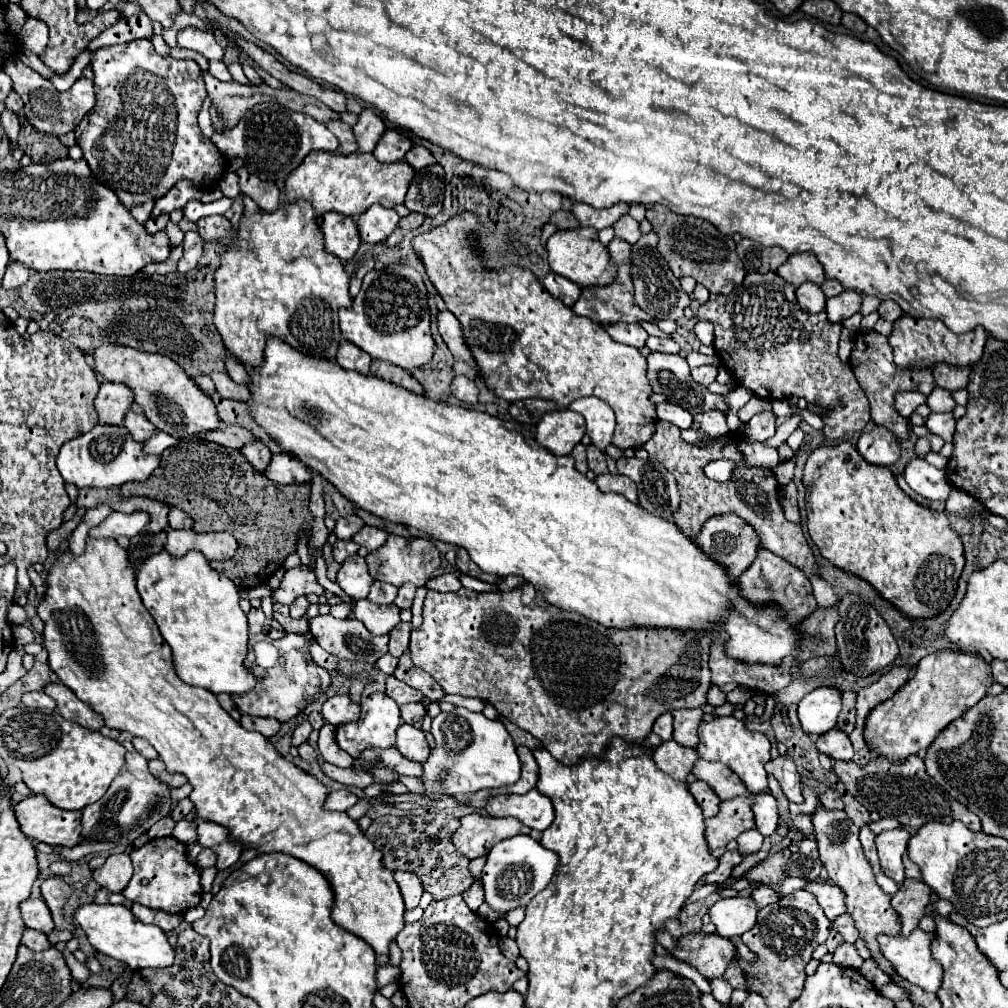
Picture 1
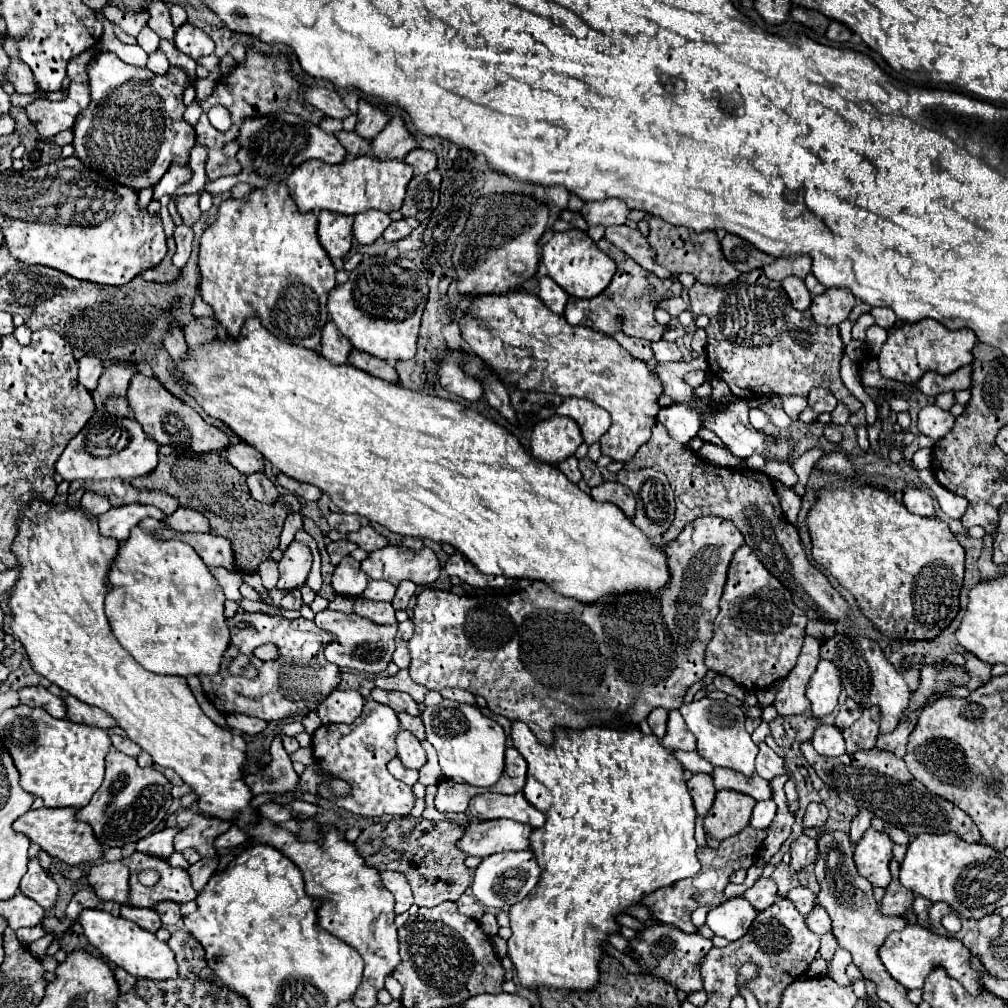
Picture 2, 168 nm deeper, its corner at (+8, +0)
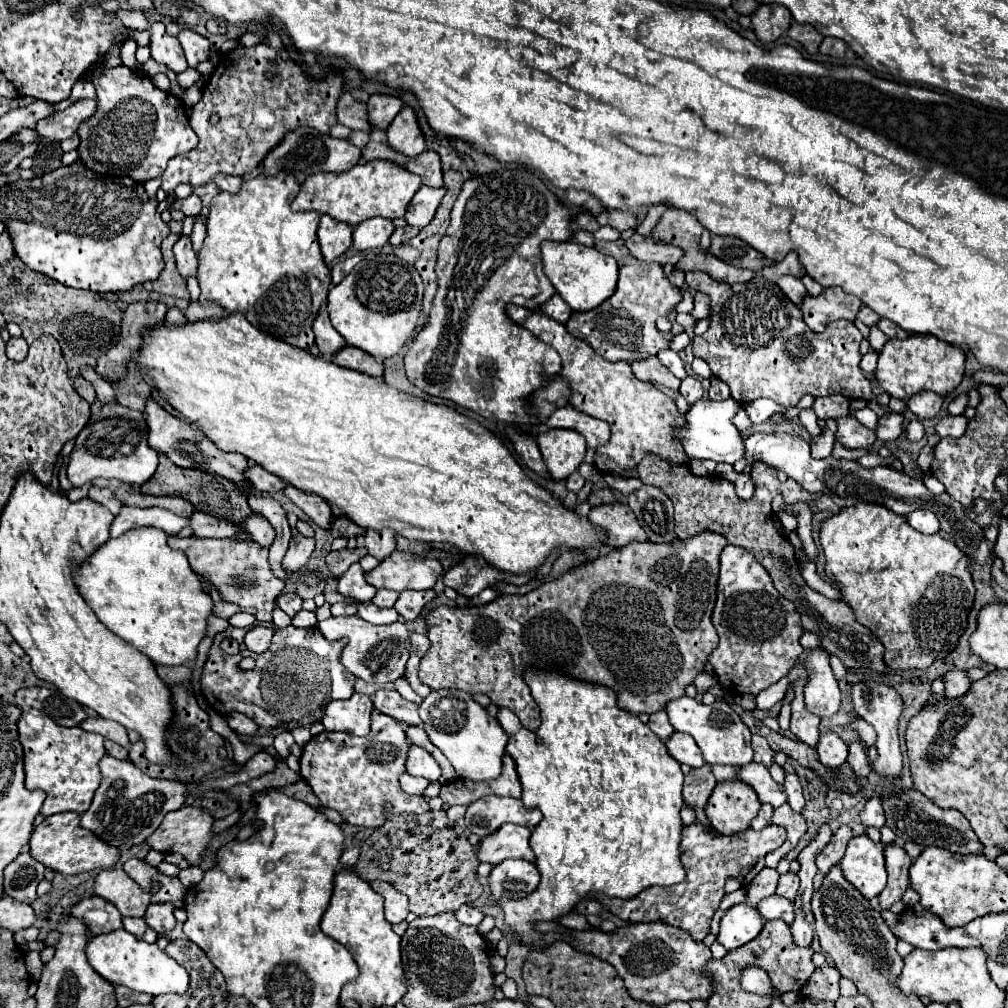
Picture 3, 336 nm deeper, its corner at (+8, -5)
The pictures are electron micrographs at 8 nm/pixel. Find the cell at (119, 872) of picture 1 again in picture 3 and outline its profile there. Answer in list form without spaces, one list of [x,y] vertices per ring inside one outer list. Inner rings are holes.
[[[122,869],[100,871],[94,883],[96,895],[114,903],[126,917],[144,917],[150,905],[150,895],[142,891]]]

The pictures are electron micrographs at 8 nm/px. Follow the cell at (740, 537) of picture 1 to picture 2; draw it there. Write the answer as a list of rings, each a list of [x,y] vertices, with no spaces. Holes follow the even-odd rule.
[[[718,516],[696,518],[676,540],[660,544],[672,570],[672,582],[666,590],[636,592],[616,600],[606,598],[594,606],[564,598],[548,590],[544,582],[532,582],[528,588],[510,596],[456,596],[446,590],[424,588],[416,596],[412,618],[414,636],[408,640],[412,656],[408,668],[410,676],[428,690],[440,692],[450,686],[468,690],[474,696],[484,696],[494,714],[506,716],[510,722],[524,722],[542,746],[554,744],[554,730],[586,730],[592,726],[618,728],[624,714],[638,726],[652,708],[680,708],[686,690],[708,672],[704,666],[704,650],[712,640],[712,624],[718,614],[728,568],[740,546],[744,546],[744,536],[730,520]]]

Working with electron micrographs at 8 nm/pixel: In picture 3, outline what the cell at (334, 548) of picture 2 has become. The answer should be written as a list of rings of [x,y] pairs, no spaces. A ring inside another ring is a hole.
[[[356,547],[356,549],[342,549],[342,551],[330,551],[326,555],[326,565],[336,577],[340,577],[340,575],[344,575],[348,571],[348,567],[352,563],[358,563],[364,555],[368,555],[368,551],[360,549],[360,547]]]

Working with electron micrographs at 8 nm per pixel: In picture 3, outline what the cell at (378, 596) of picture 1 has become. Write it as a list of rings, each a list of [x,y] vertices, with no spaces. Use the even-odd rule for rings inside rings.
[[[380,589],[380,591],[374,595],[372,603],[374,603],[374,605],[378,605],[378,607],[394,607],[396,599],[398,599],[398,593],[396,593],[396,591]]]

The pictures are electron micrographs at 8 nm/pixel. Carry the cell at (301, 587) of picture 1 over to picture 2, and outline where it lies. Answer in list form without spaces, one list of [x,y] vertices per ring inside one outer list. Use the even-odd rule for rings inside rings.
[[[294,540],[286,552],[284,558],[278,562],[280,570],[280,580],[278,580],[278,590],[290,592],[294,588],[300,588],[306,584],[306,578],[312,568],[312,552],[306,544]]]

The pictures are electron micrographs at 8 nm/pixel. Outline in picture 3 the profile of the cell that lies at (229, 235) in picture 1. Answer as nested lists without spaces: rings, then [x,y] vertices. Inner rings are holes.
[[[192,193],[192,195],[186,197],[186,199],[176,199],[172,207],[174,207],[174,209],[180,209],[186,217],[190,217],[190,215],[198,215],[198,213],[200,213],[200,209],[202,209],[202,201],[200,201],[198,195]]]

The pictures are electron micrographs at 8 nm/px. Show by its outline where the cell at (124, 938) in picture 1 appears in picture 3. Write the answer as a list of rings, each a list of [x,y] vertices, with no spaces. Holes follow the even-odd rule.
[[[118,929],[106,935],[92,937],[88,943],[88,961],[98,975],[102,975],[112,985],[124,985],[138,993],[148,993],[152,997],[162,993],[182,995],[188,989],[188,971],[168,957],[156,943],[146,943],[132,937],[128,931]]]

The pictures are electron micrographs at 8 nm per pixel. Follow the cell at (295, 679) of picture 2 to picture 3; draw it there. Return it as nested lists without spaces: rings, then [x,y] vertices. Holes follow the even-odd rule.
[[[228,627],[226,631],[214,637],[214,643],[208,651],[206,665],[202,669],[202,695],[206,703],[220,715],[230,715],[232,711],[240,711],[256,721],[260,727],[278,727],[286,725],[286,729],[310,727],[320,721],[324,709],[334,699],[350,699],[354,693],[354,675],[346,671],[340,663],[340,655],[346,639],[328,641],[316,627],[298,629],[284,627],[276,629],[272,637],[272,645],[264,653],[250,653],[244,647],[246,629]],[[224,637],[232,637],[240,645],[238,655],[226,655],[220,649],[220,641]],[[242,657],[254,657],[256,667],[252,671],[240,671],[238,661]]]

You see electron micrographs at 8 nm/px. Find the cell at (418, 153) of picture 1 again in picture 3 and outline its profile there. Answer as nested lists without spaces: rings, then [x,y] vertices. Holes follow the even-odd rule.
[[[426,149],[424,153],[412,157],[406,165],[406,169],[414,175],[422,177],[422,183],[428,187],[442,187],[442,169],[440,169],[440,157],[436,151]]]

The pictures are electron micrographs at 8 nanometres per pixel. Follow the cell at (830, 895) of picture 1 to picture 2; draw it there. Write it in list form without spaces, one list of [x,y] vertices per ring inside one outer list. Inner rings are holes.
[[[796,886],[792,892],[788,892],[786,898],[790,898],[798,906],[800,914],[806,914],[806,916],[816,908],[816,894],[806,886]]]

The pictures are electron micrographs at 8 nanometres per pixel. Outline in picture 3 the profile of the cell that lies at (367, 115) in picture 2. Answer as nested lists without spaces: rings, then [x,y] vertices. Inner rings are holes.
[[[370,95],[370,99],[368,99],[370,125],[374,129],[386,129],[400,109],[402,109],[402,99],[398,99],[398,97]]]

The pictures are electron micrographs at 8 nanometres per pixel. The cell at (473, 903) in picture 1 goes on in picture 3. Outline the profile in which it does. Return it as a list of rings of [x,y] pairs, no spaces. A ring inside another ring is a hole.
[[[462,905],[456,913],[456,919],[460,921],[460,923],[464,923],[464,925],[478,925],[480,921],[482,921],[482,911],[478,909],[478,907],[472,907],[472,905]]]

